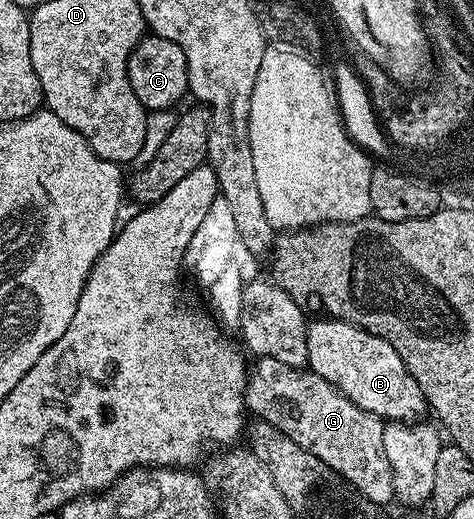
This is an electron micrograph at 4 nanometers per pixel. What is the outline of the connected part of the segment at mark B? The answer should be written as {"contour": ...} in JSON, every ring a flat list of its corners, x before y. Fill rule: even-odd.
{"contour":[[324,318,307,327,307,365,309,371,327,378,355,406,381,417,386,422,417,422,426,415,427,405,419,382,411,378,403,358,375,334,346,320]]}

